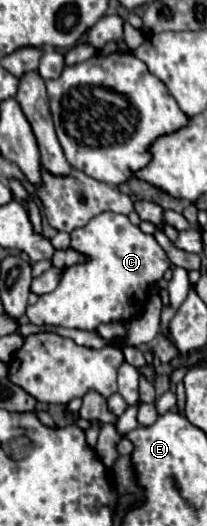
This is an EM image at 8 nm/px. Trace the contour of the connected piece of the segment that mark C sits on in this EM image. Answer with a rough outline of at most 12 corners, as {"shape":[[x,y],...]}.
{"shape":[[104,211],[72,231],[88,261],[26,309],[94,331],[140,315],[170,267],[154,235]]}

